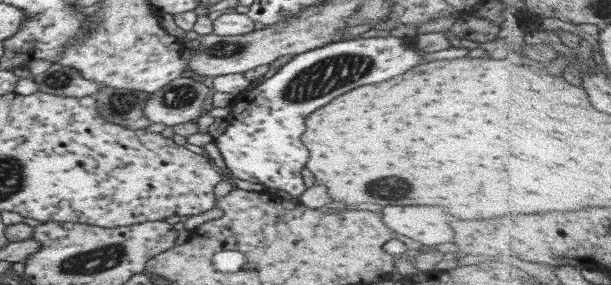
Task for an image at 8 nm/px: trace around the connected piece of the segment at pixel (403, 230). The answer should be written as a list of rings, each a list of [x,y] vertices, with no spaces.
[[[386,205],[382,207],[380,217],[382,223],[394,229],[400,236],[410,237],[421,243],[422,247],[448,243],[454,237],[450,227],[450,215],[442,211],[442,207],[400,207]]]

